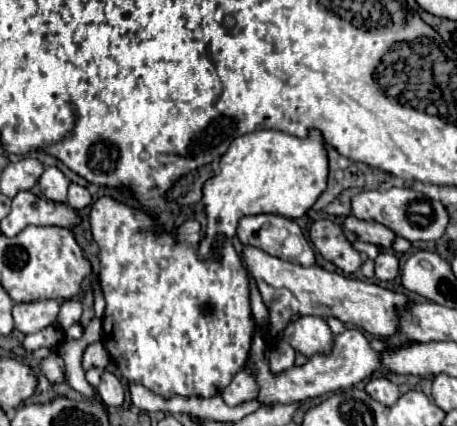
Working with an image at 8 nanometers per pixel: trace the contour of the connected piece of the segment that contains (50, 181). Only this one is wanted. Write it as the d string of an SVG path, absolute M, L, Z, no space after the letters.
M55 166L45 168L45 172L39 178L41 192L53 202L67 202L67 186L69 186L69 180Z

